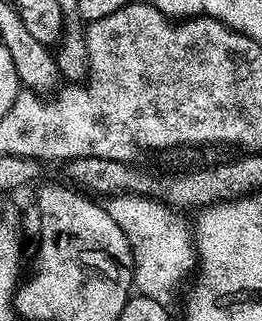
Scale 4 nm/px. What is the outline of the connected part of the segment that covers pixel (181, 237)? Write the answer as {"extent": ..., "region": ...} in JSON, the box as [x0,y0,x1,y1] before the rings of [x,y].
{"extent":[105,193,197,305],"region":[[[117,193],[105,201],[106,211],[116,225],[124,232],[133,256],[133,278],[135,291],[144,298],[154,299],[162,305],[167,305],[173,296],[178,282],[182,281],[197,265],[196,247],[193,243],[191,231],[160,202],[156,202],[149,195],[139,193]]]}

